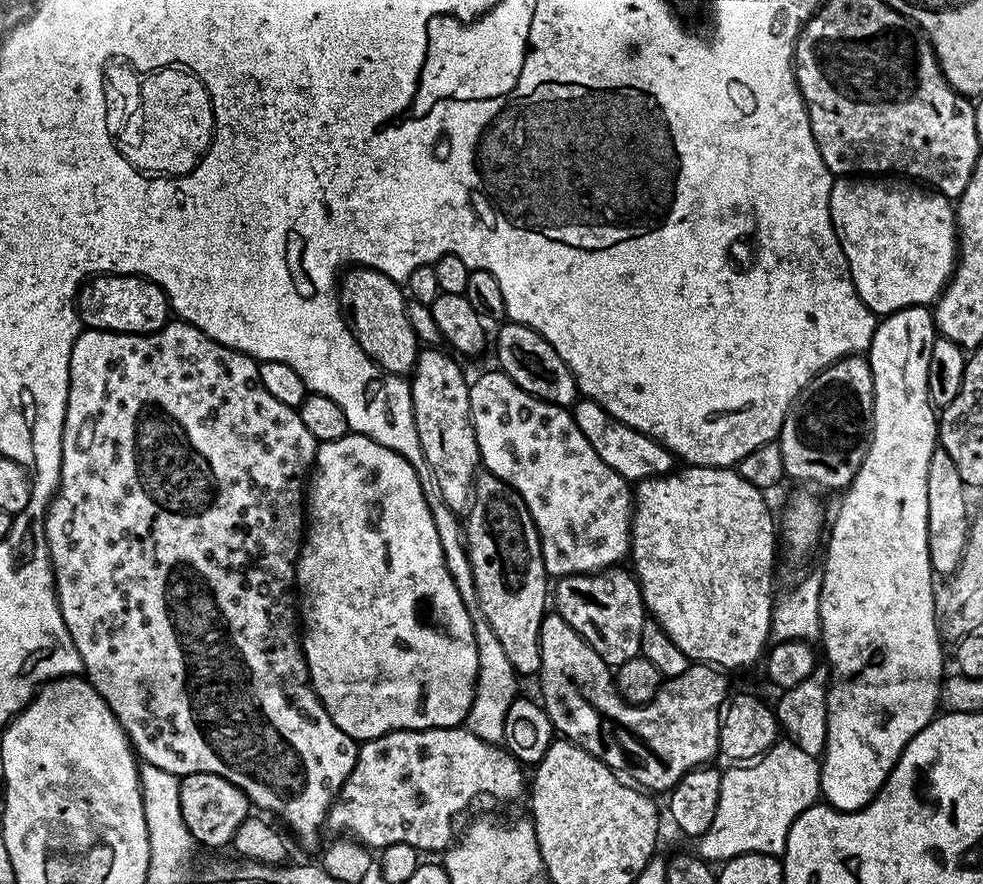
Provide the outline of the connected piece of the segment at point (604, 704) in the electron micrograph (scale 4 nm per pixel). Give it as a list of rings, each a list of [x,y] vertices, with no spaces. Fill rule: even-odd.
[[[545,615],[540,627],[540,653],[542,666],[538,681],[540,692],[544,695],[542,703],[553,729],[563,739],[582,746],[582,750],[598,758],[633,785],[652,794],[667,794],[686,773],[717,759],[720,751],[720,713],[730,696],[728,680],[724,677],[727,675],[721,669],[711,664],[689,663],[686,674],[665,679],[660,692],[648,704],[627,704],[616,688],[613,669],[580,637],[578,630],[566,622],[566,618]]]

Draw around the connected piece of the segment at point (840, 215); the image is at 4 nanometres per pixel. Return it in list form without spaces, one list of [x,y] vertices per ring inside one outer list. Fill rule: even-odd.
[[[836,176],[830,190],[830,218],[838,242],[848,259],[852,285],[858,298],[883,318],[903,308],[932,306],[952,279],[958,255],[958,233],[953,201],[904,178]]]

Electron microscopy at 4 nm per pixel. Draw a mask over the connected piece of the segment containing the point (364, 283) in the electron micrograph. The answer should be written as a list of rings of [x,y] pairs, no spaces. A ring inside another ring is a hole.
[[[359,266],[345,271],[339,277],[339,288],[338,307],[361,350],[393,376],[411,373],[412,367],[416,365],[416,356],[422,351],[422,345],[410,326],[405,289],[378,270]]]

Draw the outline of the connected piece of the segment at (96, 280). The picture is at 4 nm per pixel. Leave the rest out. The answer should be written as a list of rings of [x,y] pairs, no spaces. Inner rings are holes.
[[[93,276],[80,289],[78,307],[81,321],[103,332],[156,332],[170,320],[166,294],[142,276]]]

